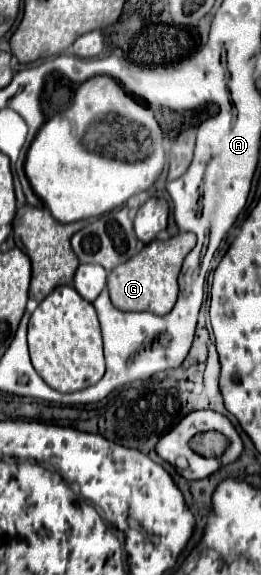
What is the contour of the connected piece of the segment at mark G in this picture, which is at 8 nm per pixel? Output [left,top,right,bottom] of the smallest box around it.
[107,233,195,315]

